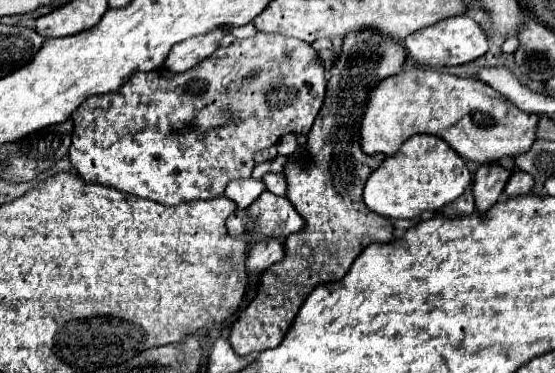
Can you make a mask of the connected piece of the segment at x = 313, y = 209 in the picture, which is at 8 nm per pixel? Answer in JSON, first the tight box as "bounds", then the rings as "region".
{"bounds":[229,33,405,355],"region":[[[347,33],[343,39],[343,47],[333,61],[331,77],[327,81],[325,103],[307,135],[311,165],[303,169],[299,163],[287,161],[287,167],[283,169],[287,199],[305,219],[305,229],[285,239],[285,257],[263,273],[257,297],[231,325],[229,343],[237,355],[261,353],[277,347],[303,301],[317,285],[339,281],[367,245],[389,243],[393,239],[391,221],[369,211],[361,197],[367,177],[385,157],[363,153],[357,141],[359,121],[371,89],[379,81],[401,73],[405,63],[405,47],[399,41],[391,41],[391,37],[379,37],[379,33]]]}

